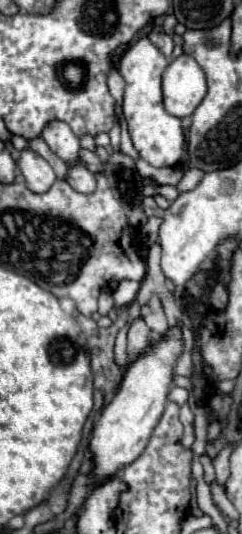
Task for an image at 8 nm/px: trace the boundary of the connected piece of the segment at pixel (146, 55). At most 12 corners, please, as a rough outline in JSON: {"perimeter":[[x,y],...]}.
{"perimeter":[[139,38],[119,60],[123,114],[151,166],[177,166],[185,134],[163,108],[167,58]]}

